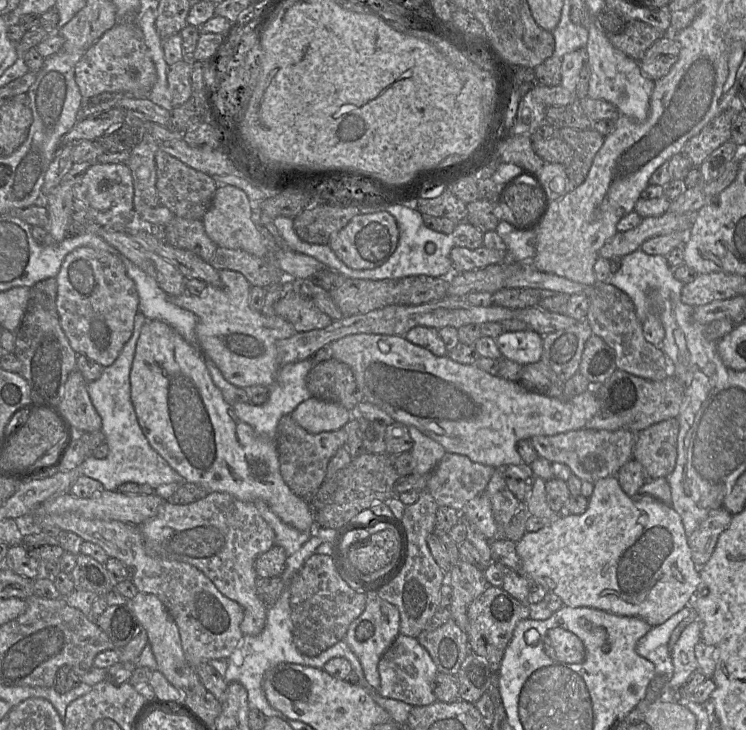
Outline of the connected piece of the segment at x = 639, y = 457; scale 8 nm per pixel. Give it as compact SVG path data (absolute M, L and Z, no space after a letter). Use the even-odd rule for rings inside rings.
M671 418L636 434L632 458L641 464L648 480L667 478L675 468L679 422Z

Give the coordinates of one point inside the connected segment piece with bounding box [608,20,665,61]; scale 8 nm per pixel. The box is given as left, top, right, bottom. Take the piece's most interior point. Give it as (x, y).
(637, 37)

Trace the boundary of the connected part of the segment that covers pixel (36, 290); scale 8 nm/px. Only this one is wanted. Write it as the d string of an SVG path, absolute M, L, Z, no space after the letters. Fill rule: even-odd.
M47 278L30 287L30 299L21 324L15 331L15 354L22 362L20 374L27 380L30 390L33 408L46 408L52 412L60 411L58 406L62 400L65 383L69 374L78 369L77 353L72 349L64 330L61 327L57 306L57 282L56 278Z

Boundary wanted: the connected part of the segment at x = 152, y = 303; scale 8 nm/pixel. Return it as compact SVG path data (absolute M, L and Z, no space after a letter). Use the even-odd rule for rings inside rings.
M121 255L128 275L135 282L139 295L139 310L148 320L160 320L175 329L188 343L197 346L195 327L197 316L174 304L157 281Z

